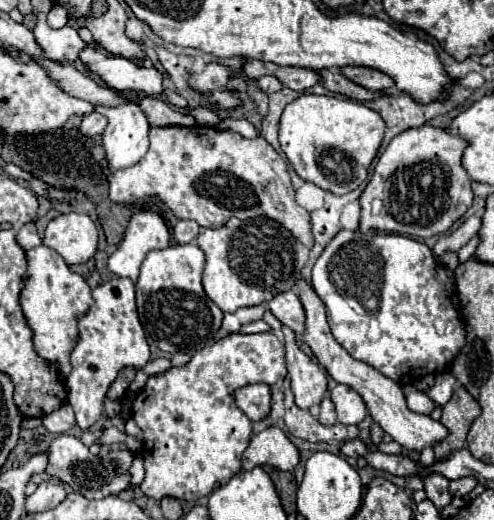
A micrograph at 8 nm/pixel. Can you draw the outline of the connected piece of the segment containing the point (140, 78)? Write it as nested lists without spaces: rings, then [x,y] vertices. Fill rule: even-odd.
[[[86,46],[80,54],[80,60],[96,72],[106,86],[118,90],[118,92],[142,92],[148,96],[162,94],[162,80],[164,76],[156,68],[138,66],[126,58],[114,58],[112,54],[106,54],[102,48]]]

